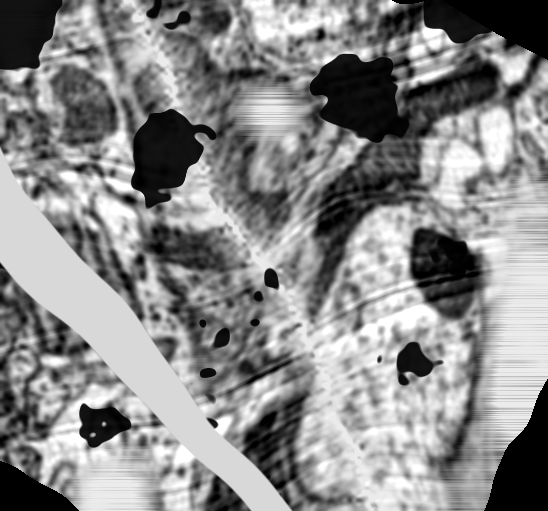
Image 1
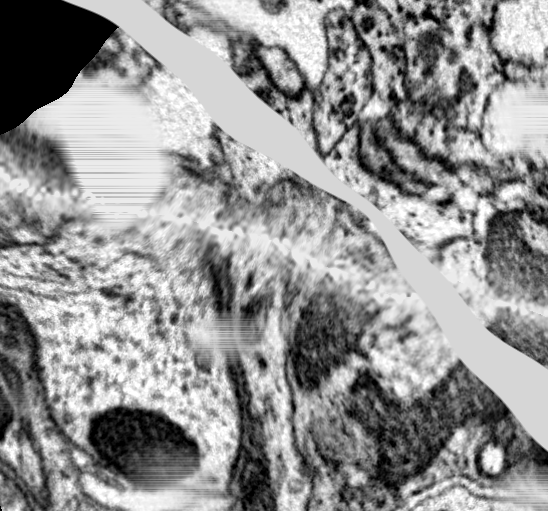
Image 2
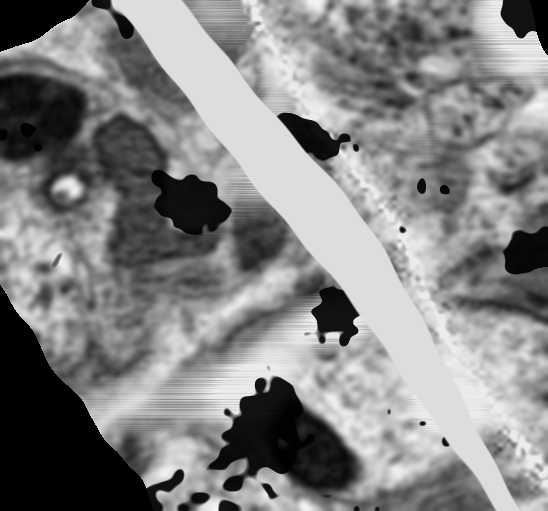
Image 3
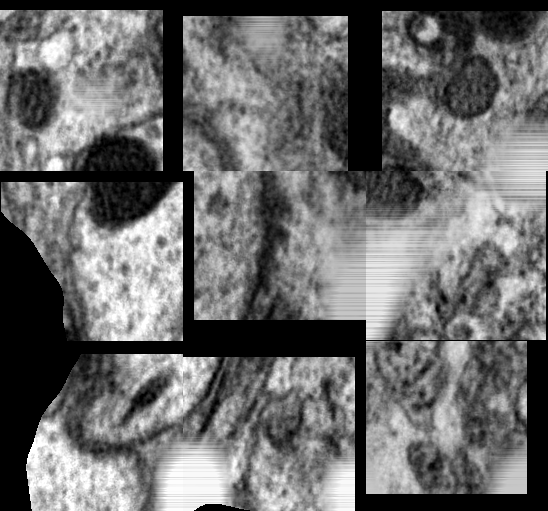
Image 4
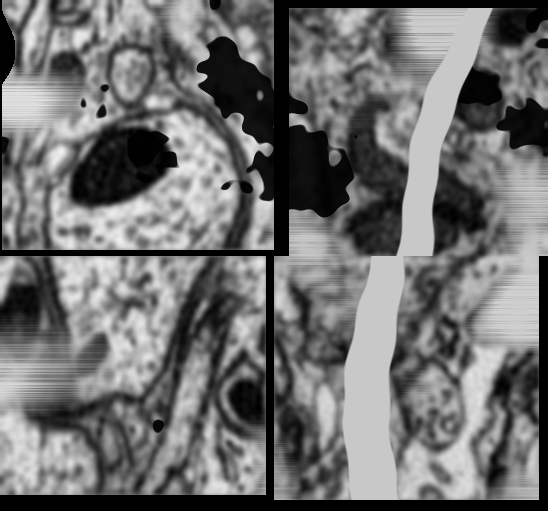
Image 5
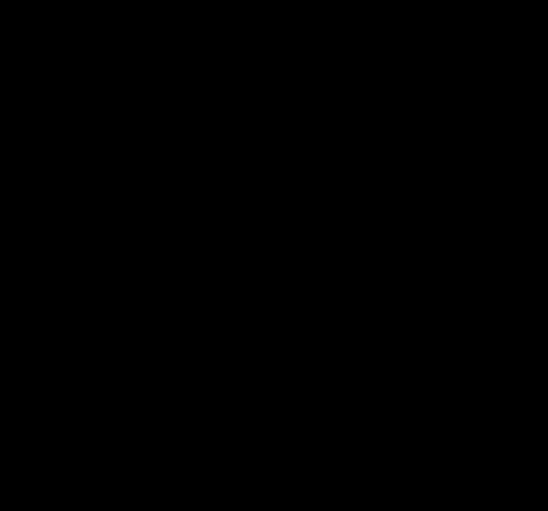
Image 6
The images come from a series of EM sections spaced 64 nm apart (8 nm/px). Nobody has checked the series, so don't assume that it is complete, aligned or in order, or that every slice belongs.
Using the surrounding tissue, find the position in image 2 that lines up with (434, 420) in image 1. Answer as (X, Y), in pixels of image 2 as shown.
(44, 336)

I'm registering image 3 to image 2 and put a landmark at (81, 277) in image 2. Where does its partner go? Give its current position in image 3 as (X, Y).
(530, 389)

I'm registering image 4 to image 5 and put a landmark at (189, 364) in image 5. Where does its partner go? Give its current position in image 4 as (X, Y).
(233, 387)

